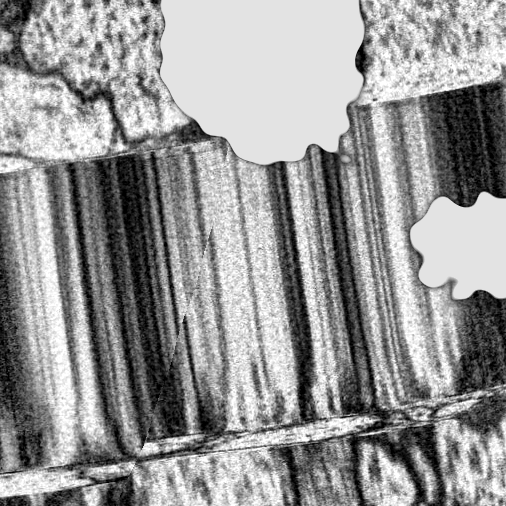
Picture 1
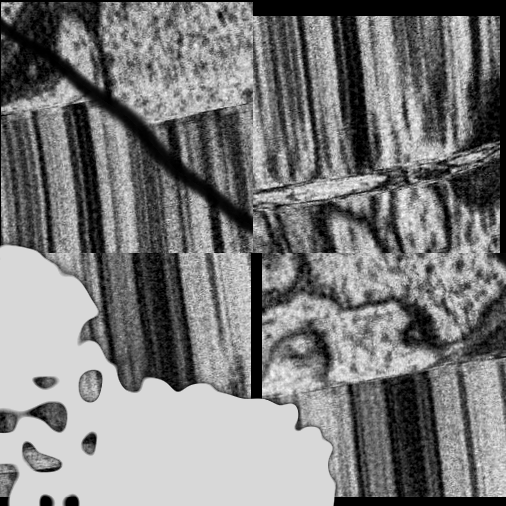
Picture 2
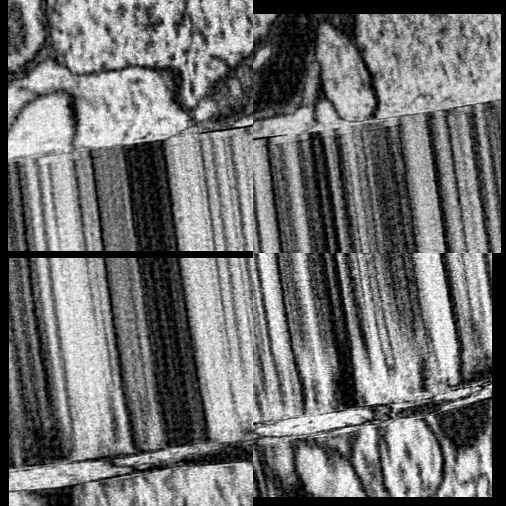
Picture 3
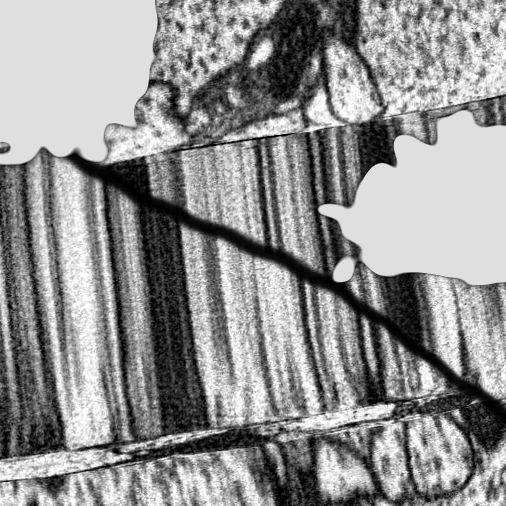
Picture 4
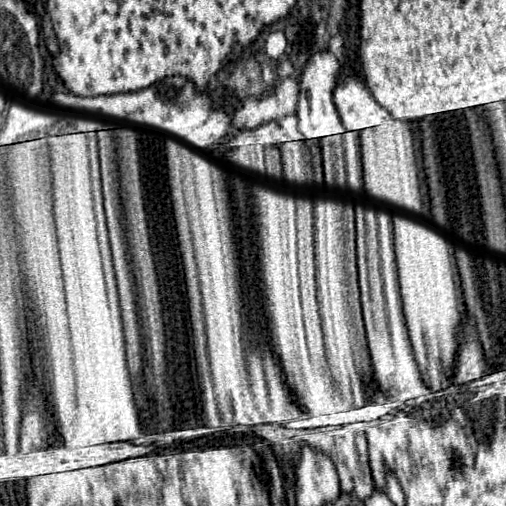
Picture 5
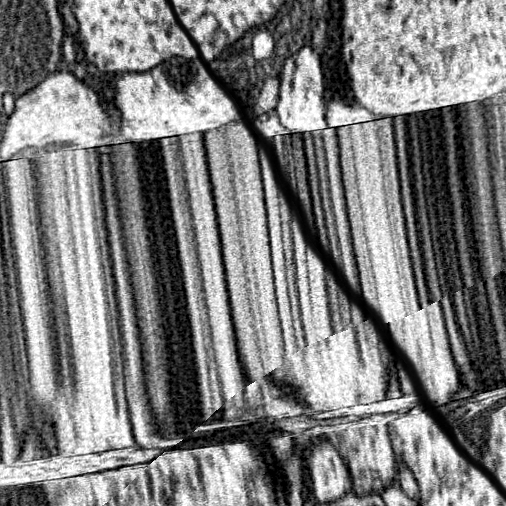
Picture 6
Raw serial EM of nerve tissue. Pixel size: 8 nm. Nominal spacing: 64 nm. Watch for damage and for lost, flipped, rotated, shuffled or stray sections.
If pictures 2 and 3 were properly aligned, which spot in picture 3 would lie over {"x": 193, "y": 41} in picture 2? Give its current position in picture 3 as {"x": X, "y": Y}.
{"x": 451, "y": 36}

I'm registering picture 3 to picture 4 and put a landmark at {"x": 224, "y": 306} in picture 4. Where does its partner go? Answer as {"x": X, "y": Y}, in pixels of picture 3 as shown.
{"x": 223, "y": 323}

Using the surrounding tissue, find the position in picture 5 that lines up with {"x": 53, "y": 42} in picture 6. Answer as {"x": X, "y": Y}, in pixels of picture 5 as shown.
{"x": 39, "y": 71}

